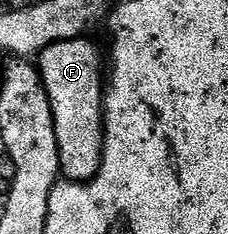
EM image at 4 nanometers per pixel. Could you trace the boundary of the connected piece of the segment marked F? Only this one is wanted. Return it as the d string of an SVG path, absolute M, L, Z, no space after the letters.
M79 37L60 41L59 43L49 43L41 55L37 56L36 66L41 74L42 83L46 86L50 108L54 114L54 128L56 129L56 145L58 146L58 170L71 183L85 183L93 179L94 174L98 171L98 165L102 160L102 101L104 98L104 55L98 52L98 47L94 43L89 43L89 38Z

